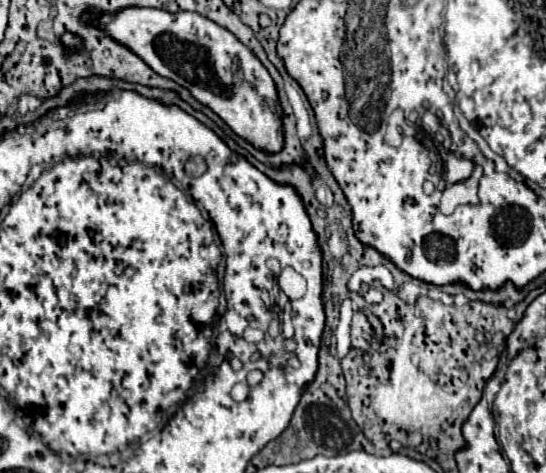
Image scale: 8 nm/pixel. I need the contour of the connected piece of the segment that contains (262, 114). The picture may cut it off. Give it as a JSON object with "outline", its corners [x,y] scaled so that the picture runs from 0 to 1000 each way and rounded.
{"outline":[[[231,17],[212,34],[187,30],[183,42],[176,42],[205,80],[212,80],[220,93],[242,101],[286,156],[319,169],[333,186],[341,186],[366,220],[381,224],[388,237],[396,237],[440,292],[447,292],[454,304],[462,304],[469,317],[484,321],[509,321],[520,313],[520,266],[516,266],[516,224],[509,211],[505,178],[491,148],[480,140],[480,131],[451,101],[425,68],[414,59],[392,51],[388,42],[377,42],[377,34],[363,25],[300,25],[289,17]]]}

